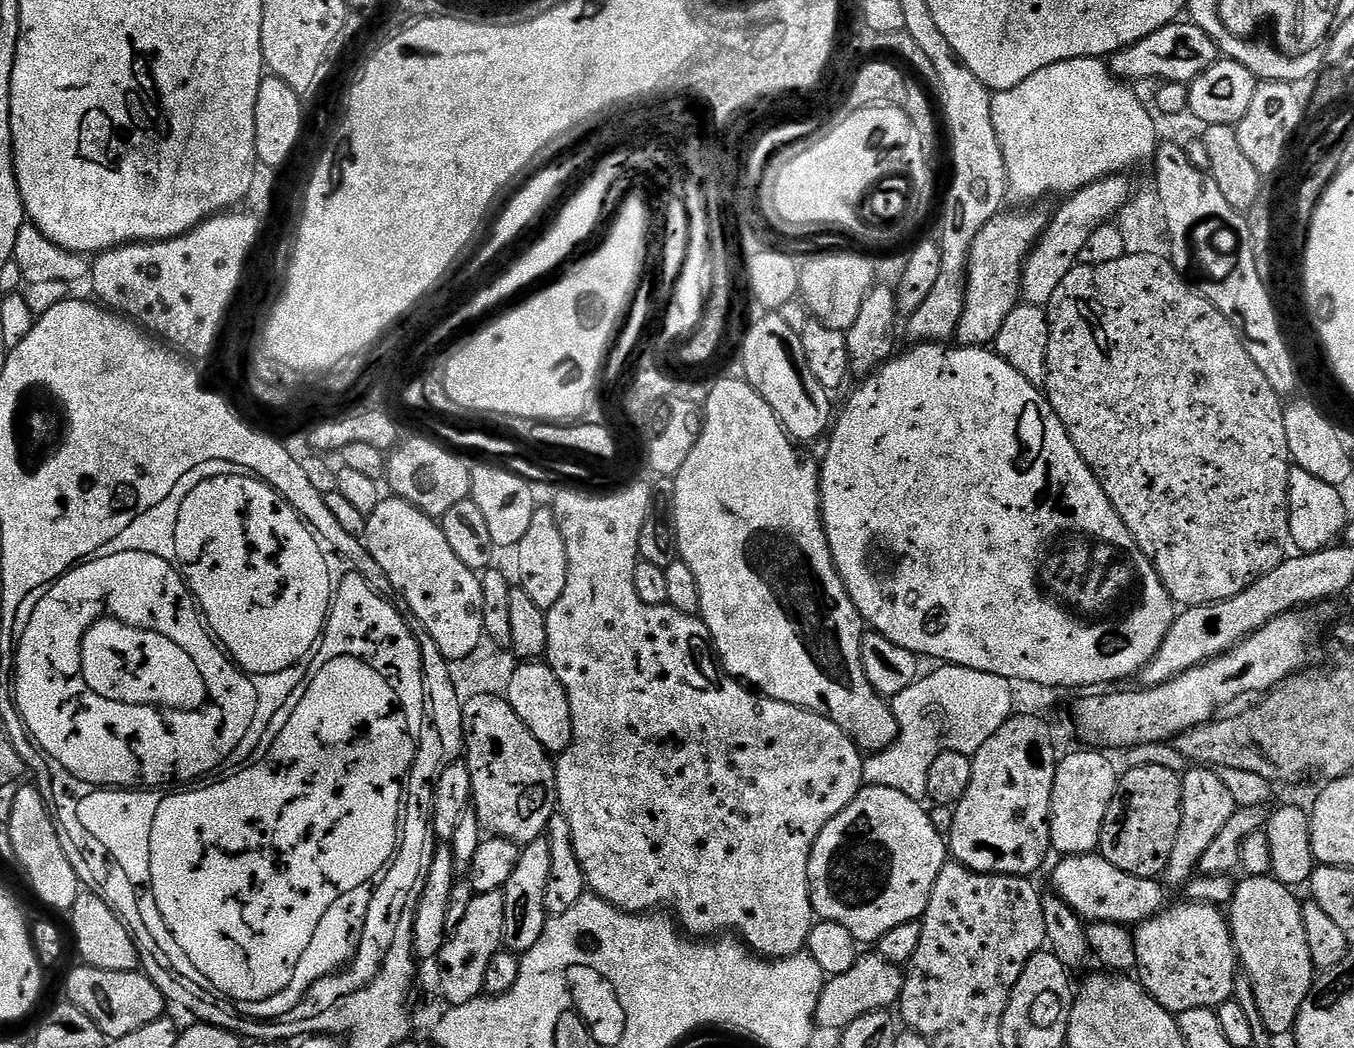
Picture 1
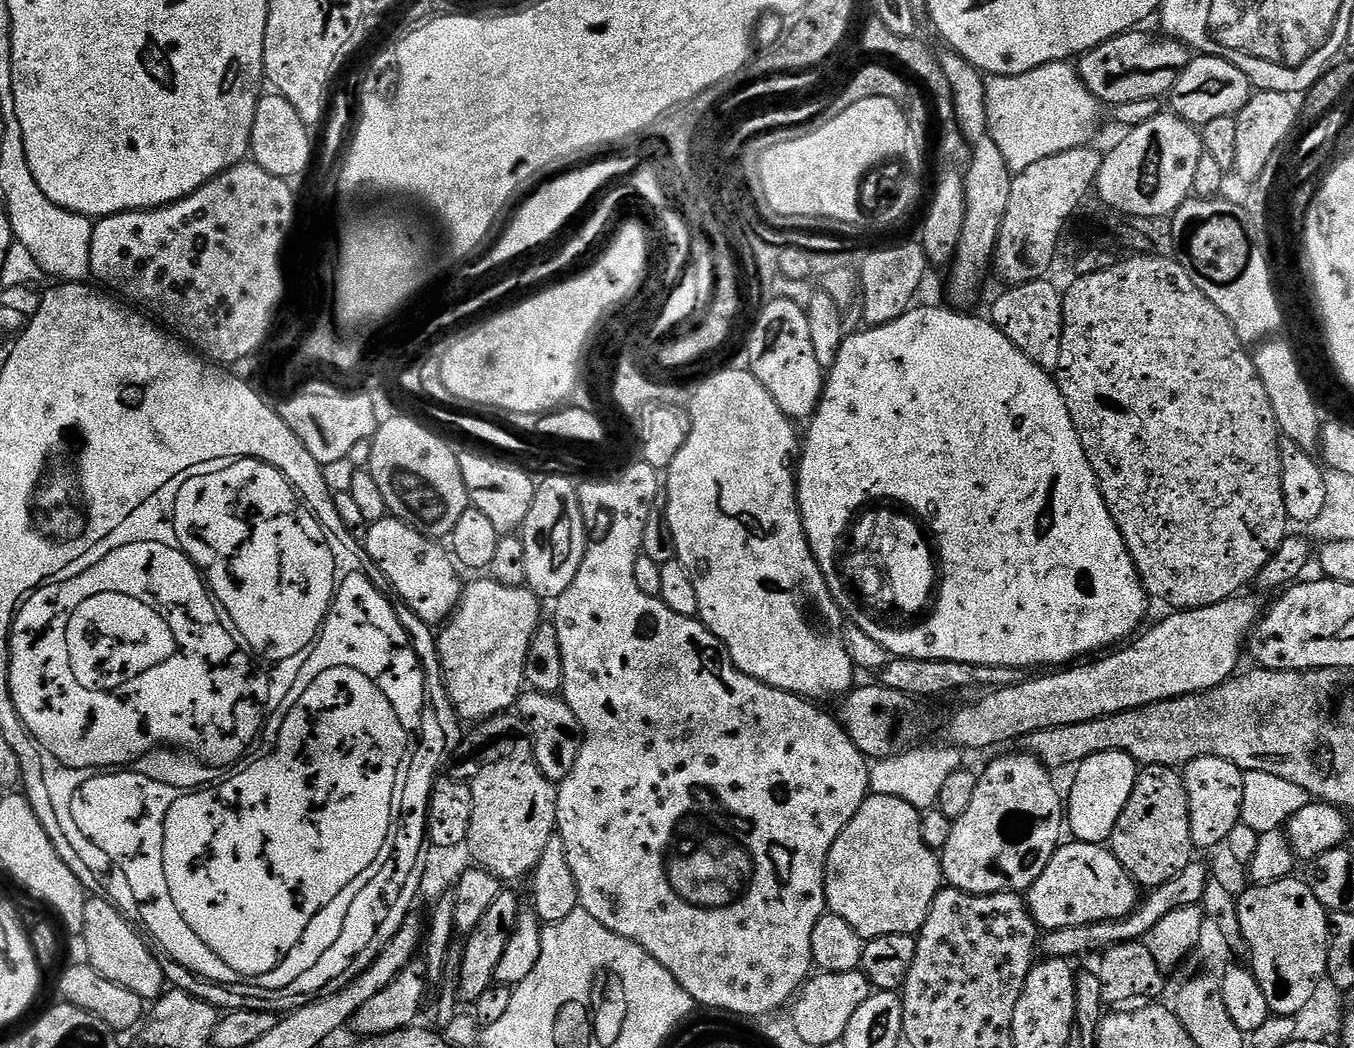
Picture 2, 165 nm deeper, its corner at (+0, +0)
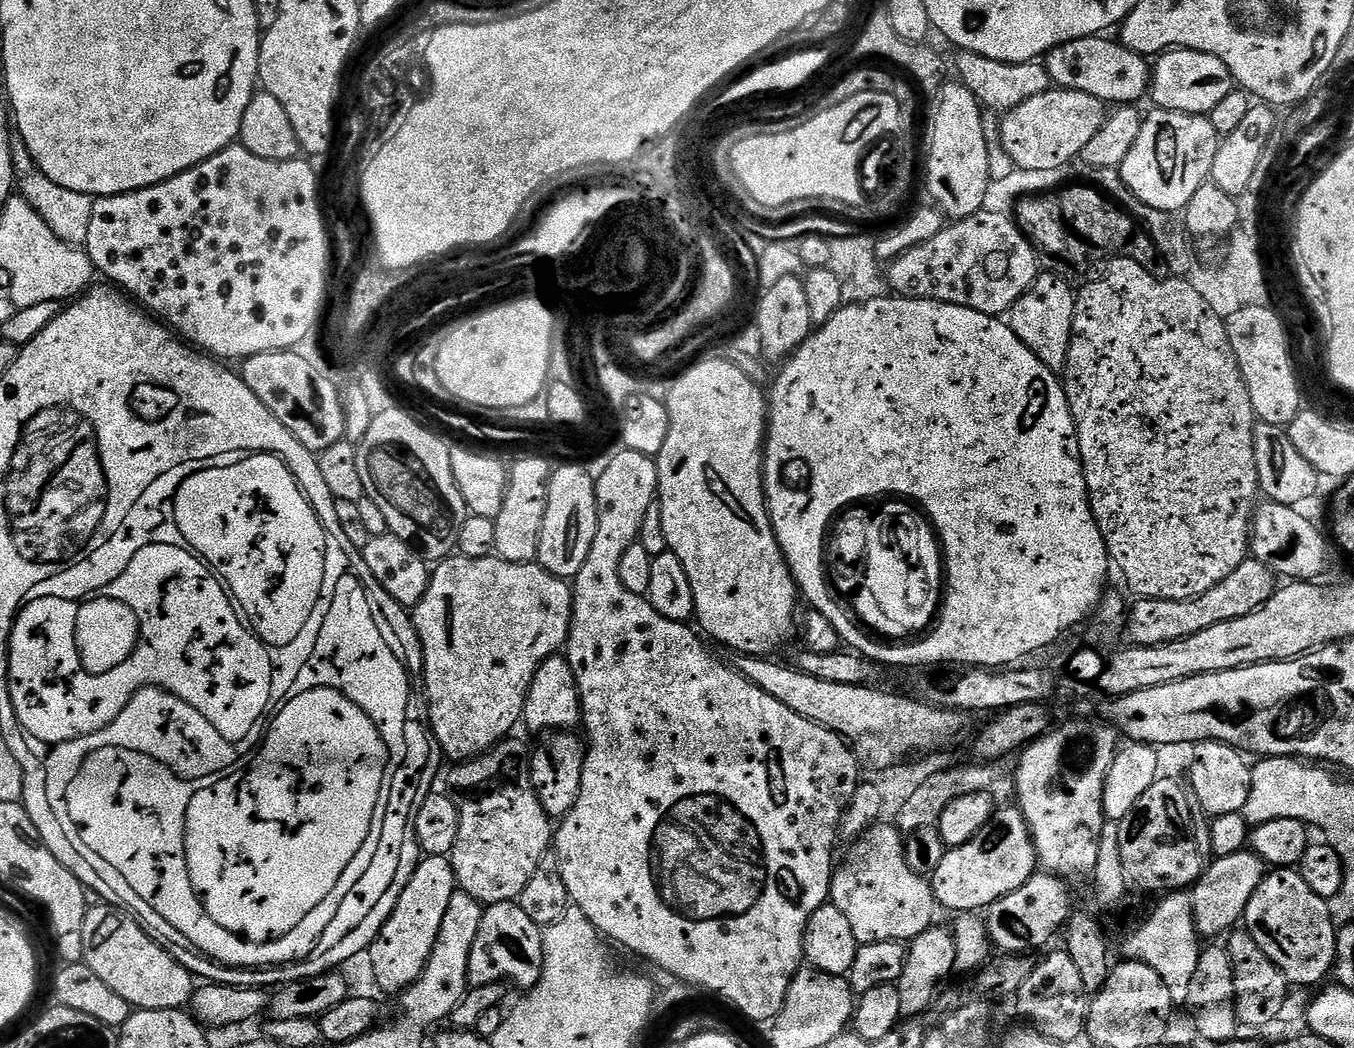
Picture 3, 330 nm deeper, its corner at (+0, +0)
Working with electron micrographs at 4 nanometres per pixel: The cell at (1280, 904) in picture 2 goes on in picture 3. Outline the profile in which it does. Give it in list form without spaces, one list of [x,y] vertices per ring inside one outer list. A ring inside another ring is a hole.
[[[1295,867],[1278,868],[1269,871],[1264,880],[1254,890],[1250,902],[1244,911],[1243,927],[1258,942],[1258,950],[1274,962],[1280,973],[1292,986],[1313,986],[1319,980],[1329,979],[1336,962],[1336,933],[1338,926],[1332,920],[1328,909],[1328,901],[1323,900],[1310,886],[1306,886]]]

